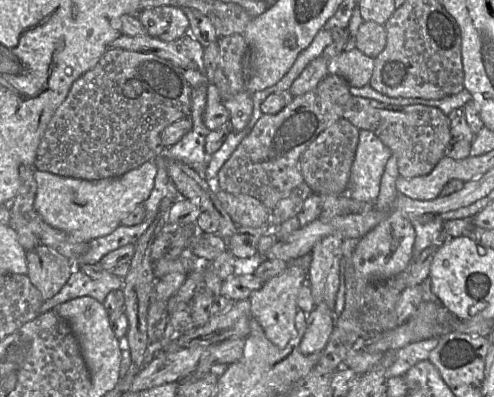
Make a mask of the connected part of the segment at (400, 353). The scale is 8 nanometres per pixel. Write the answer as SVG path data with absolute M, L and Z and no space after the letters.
M440 337L407 344L394 353L394 362L385 371L386 379L403 376L413 365L429 358L430 352L437 346Z

